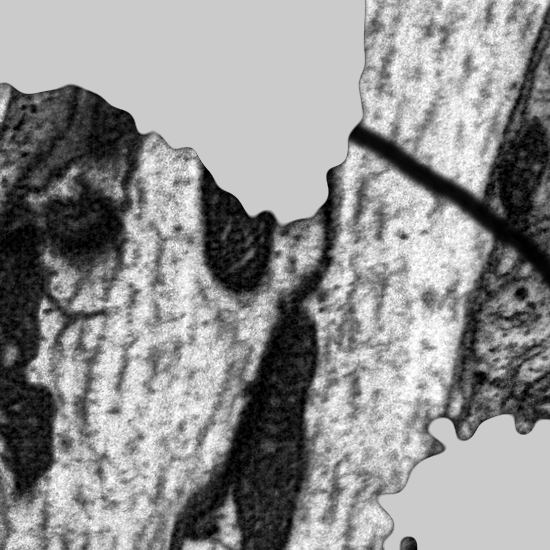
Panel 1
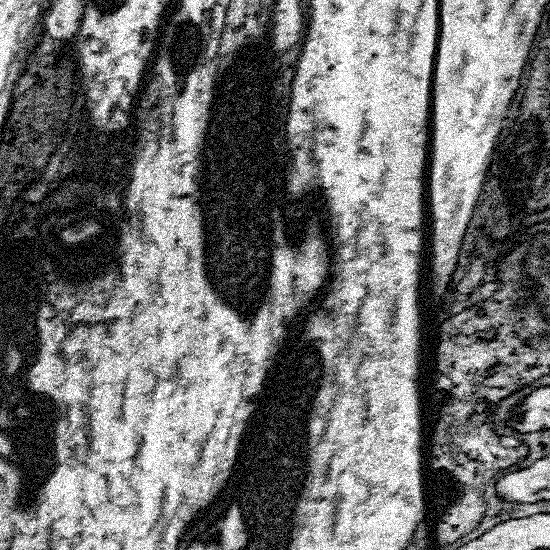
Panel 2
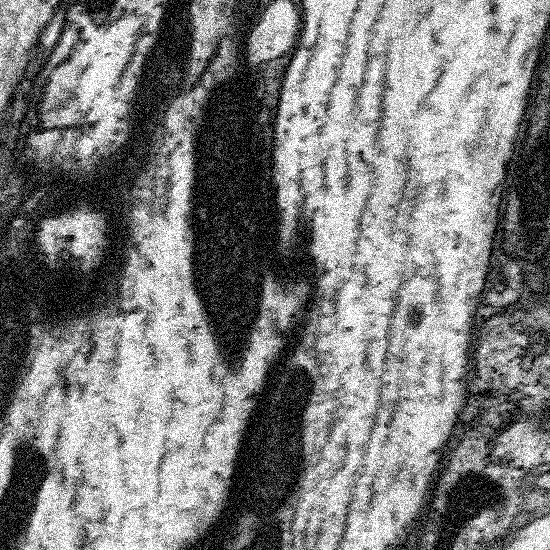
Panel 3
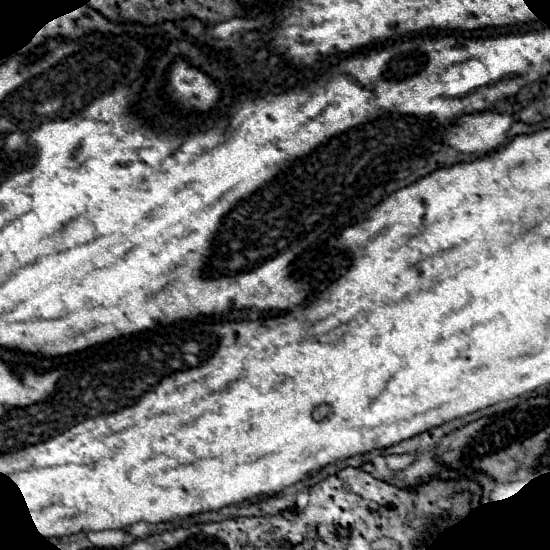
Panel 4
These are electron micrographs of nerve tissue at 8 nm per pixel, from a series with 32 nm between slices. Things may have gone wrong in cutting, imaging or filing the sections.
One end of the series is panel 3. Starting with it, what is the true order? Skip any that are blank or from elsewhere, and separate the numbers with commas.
3, 4, 2, 1

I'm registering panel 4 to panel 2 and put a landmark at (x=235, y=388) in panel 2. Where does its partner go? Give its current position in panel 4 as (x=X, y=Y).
(x=152, y=298)

